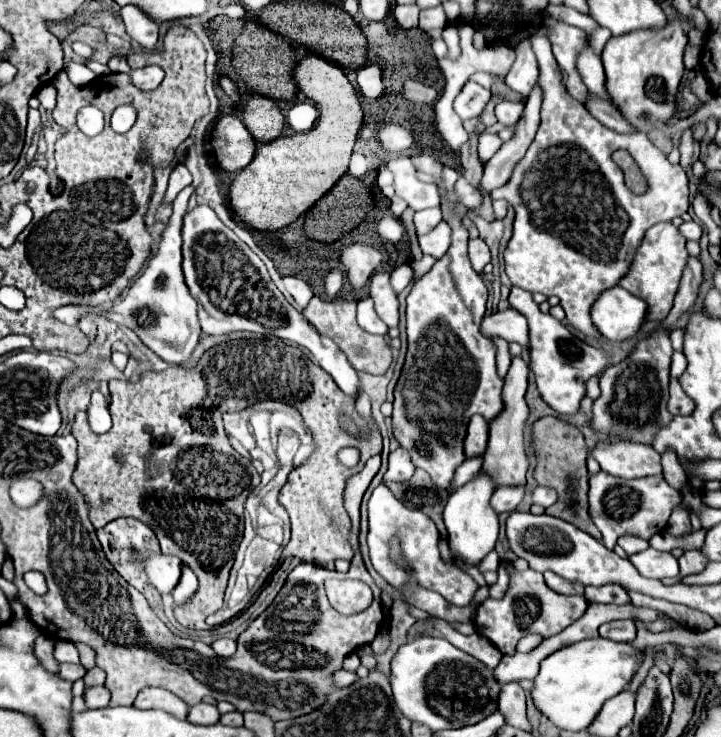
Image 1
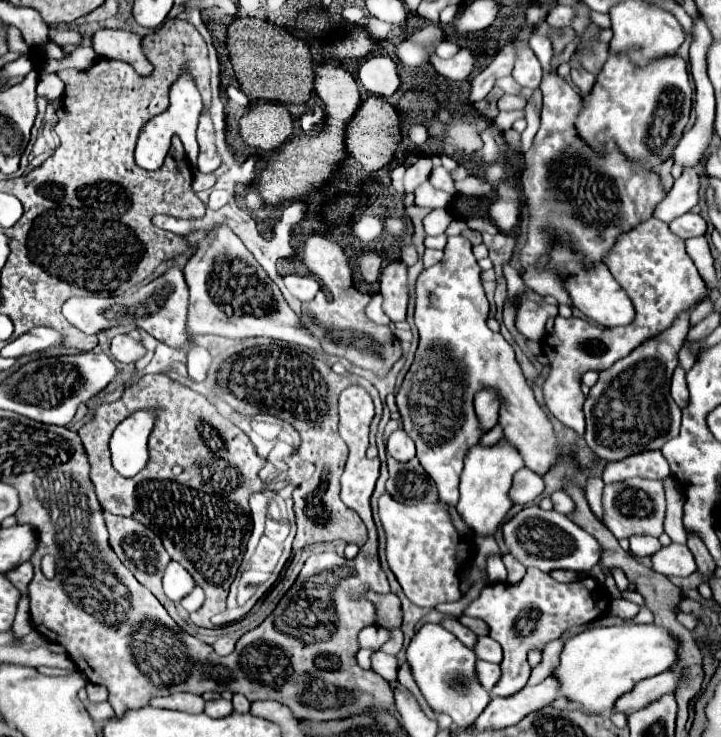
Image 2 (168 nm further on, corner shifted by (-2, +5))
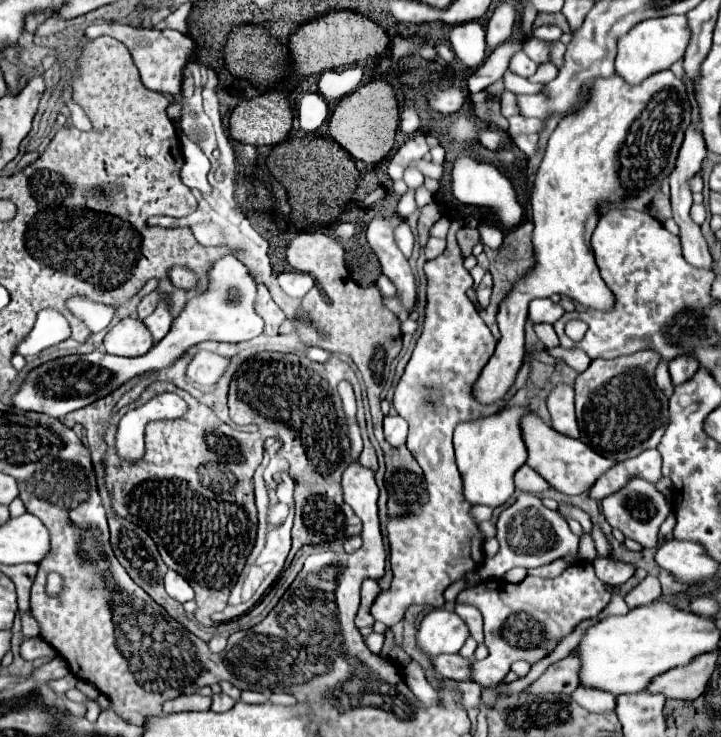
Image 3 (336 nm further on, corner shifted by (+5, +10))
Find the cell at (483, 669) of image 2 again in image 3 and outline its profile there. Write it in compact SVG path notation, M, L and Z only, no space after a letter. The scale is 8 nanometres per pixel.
M442 654L438 658L432 658L432 668L442 678L450 680L468 680L470 676L470 658L462 658L460 654Z

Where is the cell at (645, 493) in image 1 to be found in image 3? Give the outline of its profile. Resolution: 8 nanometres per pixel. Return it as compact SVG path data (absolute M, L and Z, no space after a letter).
M632 478L622 490L602 500L602 512L606 522L618 528L626 538L636 540L642 548L654 548L658 546L658 530L670 514L670 506L666 498L650 482L644 482L642 478Z

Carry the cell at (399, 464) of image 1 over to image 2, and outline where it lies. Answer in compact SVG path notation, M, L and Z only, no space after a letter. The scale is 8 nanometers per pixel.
M397 429L387 439L387 453L393 459L397 459L399 463L405 463L405 461L415 457L415 443L413 443L413 439L403 429Z

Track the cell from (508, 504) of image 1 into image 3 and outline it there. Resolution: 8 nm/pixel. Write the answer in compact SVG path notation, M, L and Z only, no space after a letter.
M524 464L524 466L518 468L514 480L516 480L516 488L518 488L520 492L540 494L540 492L550 490L550 484L548 484L536 470L532 470L528 464Z

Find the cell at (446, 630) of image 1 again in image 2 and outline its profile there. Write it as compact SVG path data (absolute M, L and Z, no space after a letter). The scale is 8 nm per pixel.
M483 635L483 637L477 637L477 643L475 643L475 655L483 661L491 661L491 663L501 663L503 659L503 651L501 651L501 645L497 641L493 641L491 637Z

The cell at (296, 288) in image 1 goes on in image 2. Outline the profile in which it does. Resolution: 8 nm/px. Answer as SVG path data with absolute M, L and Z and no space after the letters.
M287 275L287 277L285 277L285 287L287 287L299 301L311 301L311 299L317 295L317 291L321 289L319 283L317 283L317 279L309 277L309 275L305 275L305 277L301 277L301 275Z

